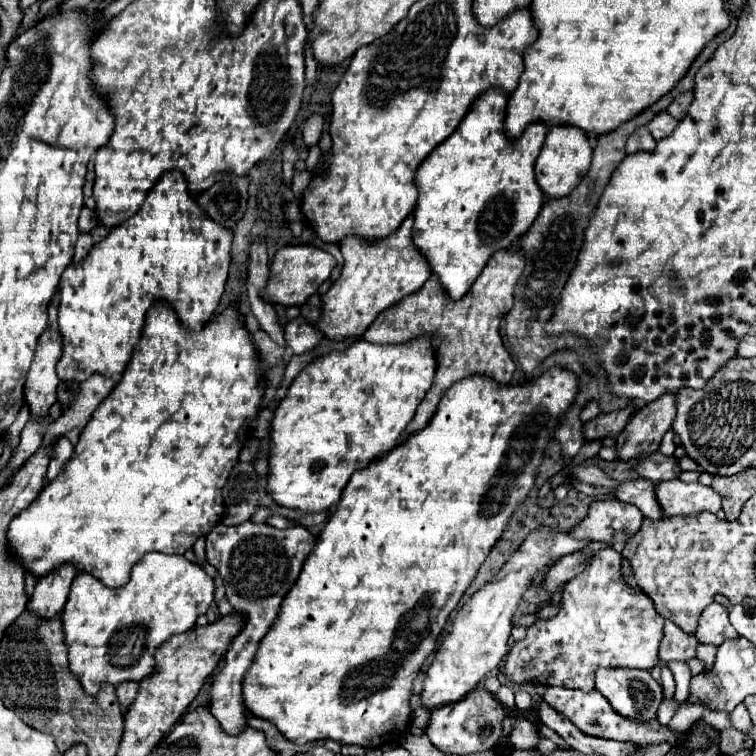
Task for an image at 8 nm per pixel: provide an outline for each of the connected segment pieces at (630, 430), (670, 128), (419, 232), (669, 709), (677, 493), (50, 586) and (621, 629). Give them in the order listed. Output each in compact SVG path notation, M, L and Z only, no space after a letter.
M664 394L660 396L660 400L654 400L652 404L644 406L628 420L628 424L616 438L618 442L616 458L628 462L656 452L660 448L662 436L670 430L674 416L676 416L674 394Z
M660 112L654 120L648 122L648 130L650 130L650 134L654 136L654 140L662 140L662 138L666 138L666 136L670 136L670 134L674 132L676 122L678 122L678 120L674 120L670 114Z
M500 90L480 96L460 122L460 128L456 128L456 132L452 132L440 148L432 150L428 160L424 160L424 164L416 170L416 188L420 188L420 196L416 200L416 208L412 210L412 242L430 264L430 272L438 276L440 288L450 300L460 300L480 276L490 256L498 250L510 248L518 236L532 226L544 206L544 194L534 180L534 164L546 140L546 126L542 122L530 124L518 140L508 140L502 132L506 100L508 96Z
M670 698L670 700L662 700L662 704L660 704L660 712L658 712L658 722L660 724L668 724L670 722L670 718L676 714L676 710L678 710L678 702L674 700L674 698Z
M678 478L660 482L656 486L656 500L664 516L690 516L700 512L716 514L720 510L720 496L700 482L686 484Z
M62 566L60 570L40 578L32 598L26 604L28 612L40 618L46 618L46 620L60 614L66 604L70 584L74 578L76 578L76 572L72 566Z
M604 548L594 554L588 568L574 576L564 592L560 612L550 620L538 620L526 632L526 636L512 644L506 662L504 676L514 684L542 684L542 686L562 686L562 688L578 688L582 692L594 690L594 674L596 668L638 668L652 670L658 664L658 648L664 630L664 618L654 610L652 600L642 592L634 592L624 580L620 572L622 556Z

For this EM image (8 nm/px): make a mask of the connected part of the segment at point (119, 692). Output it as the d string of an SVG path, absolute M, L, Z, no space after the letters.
M122 682L122 684L116 686L116 696L118 696L120 706L122 706L124 712L126 712L126 710L130 708L130 704L134 702L136 692L138 692L138 684L136 684L136 682Z

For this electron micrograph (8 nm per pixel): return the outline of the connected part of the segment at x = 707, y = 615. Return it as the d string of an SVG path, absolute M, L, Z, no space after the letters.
M712 602L704 612L700 614L698 628L694 632L700 644L712 644L720 646L724 640L738 638L738 632L732 628L728 620L728 610L716 602Z

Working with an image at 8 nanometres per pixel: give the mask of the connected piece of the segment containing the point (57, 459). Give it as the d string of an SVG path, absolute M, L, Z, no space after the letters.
M62 436L62 438L58 438L56 440L56 448L52 450L52 460L50 460L50 464L48 464L48 480L54 480L56 476L58 476L58 472L64 468L64 464L70 460L70 456L72 456L72 452L74 452L74 446L70 444L70 440L66 438L66 436Z

